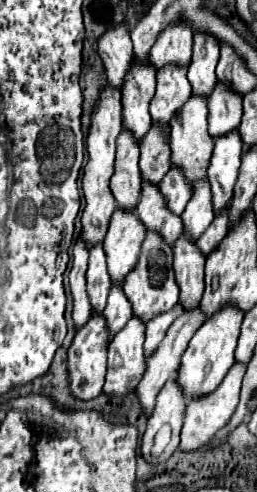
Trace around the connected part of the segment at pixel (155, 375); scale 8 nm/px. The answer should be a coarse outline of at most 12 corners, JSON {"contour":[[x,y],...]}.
{"contour":[[199,307],[169,327],[137,385],[145,417],[201,325]]}

